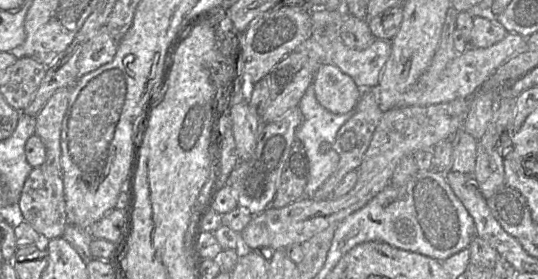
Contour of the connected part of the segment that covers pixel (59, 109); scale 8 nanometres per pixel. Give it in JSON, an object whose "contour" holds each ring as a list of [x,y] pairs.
{"contour":[[[70,88],[57,90],[37,114],[35,134],[46,149],[45,165],[61,172],[60,135],[70,98]]]}

